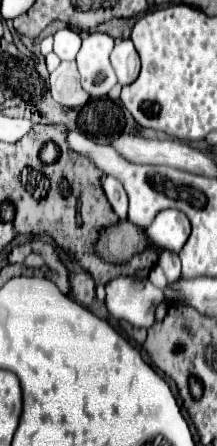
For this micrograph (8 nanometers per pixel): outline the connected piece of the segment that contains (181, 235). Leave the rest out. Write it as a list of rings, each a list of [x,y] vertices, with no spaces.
[[[162,210],[146,234],[158,248],[180,252],[190,236],[190,222],[178,210]]]

